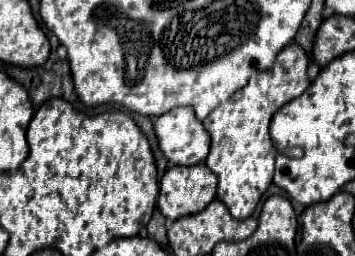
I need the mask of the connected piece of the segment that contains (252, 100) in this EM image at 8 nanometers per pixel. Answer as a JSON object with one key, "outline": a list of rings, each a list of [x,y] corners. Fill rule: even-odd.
{"outline":[[[296,44],[286,46],[270,70],[258,72],[240,92],[214,108],[202,122],[210,134],[210,154],[206,156],[206,166],[218,176],[216,198],[226,204],[236,220],[252,216],[256,204],[272,182],[276,152],[270,142],[268,126],[280,106],[298,98],[308,88],[310,80],[306,70],[306,52]]]}

